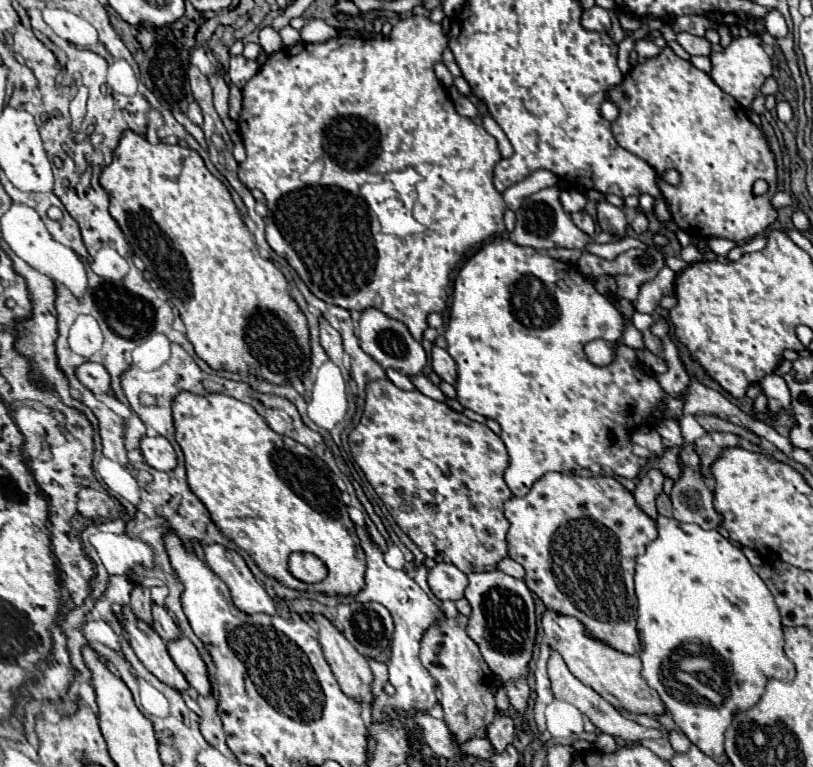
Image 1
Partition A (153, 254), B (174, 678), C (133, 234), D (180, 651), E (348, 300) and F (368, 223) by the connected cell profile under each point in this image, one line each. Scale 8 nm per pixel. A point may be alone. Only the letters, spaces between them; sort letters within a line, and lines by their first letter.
A C
B
D
E F

